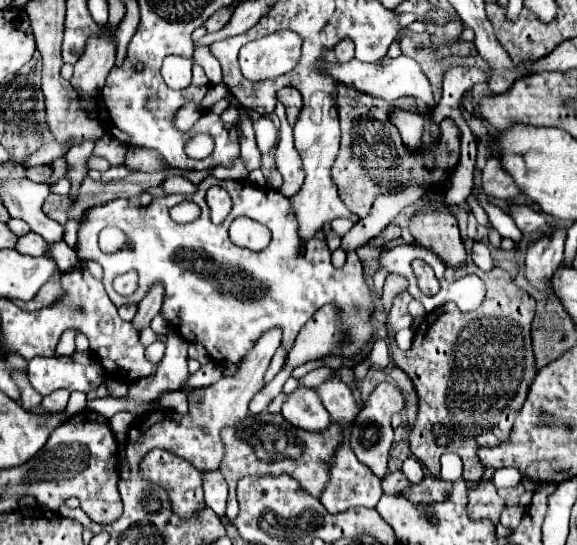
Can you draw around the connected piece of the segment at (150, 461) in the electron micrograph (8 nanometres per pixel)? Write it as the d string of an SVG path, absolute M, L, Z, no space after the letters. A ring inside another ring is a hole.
M152 449L146 453L146 457L140 463L140 471L142 477L146 481L150 481L152 485L162 487L172 503L172 511L180 517L180 519L190 519L194 513L204 511L206 509L206 501L204 501L204 489L202 489L202 475L198 473L198 469L194 469L192 463L188 463L186 459L162 451L162 449Z

